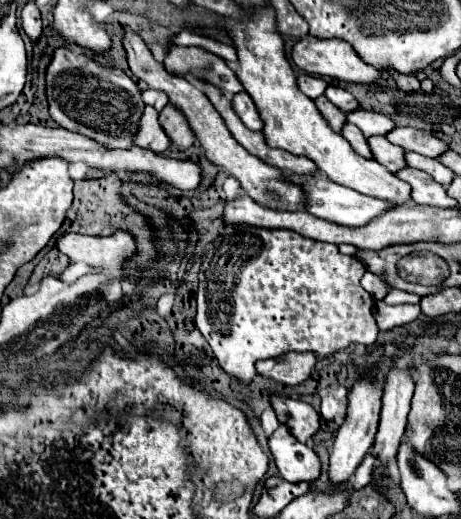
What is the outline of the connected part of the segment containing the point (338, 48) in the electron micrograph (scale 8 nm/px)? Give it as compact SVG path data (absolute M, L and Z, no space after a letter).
M313 36L301 38L295 48L293 48L293 62L297 68L301 68L307 74L317 74L317 76L331 76L339 78L345 82L357 82L357 84L371 84L377 82L381 72L377 68L369 68L351 48L351 44L345 44L345 40L331 38L331 40L317 40Z

